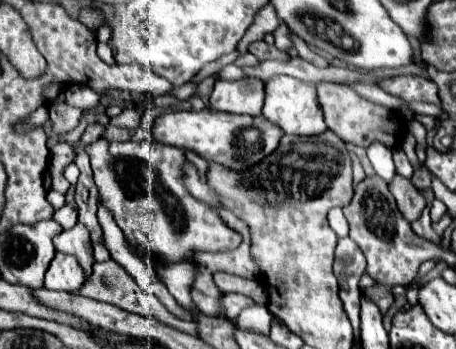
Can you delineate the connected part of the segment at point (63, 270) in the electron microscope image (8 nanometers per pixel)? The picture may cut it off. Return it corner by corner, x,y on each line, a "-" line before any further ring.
56,253
44,275
44,287
56,291
76,291
82,285
84,285
84,273
76,257

